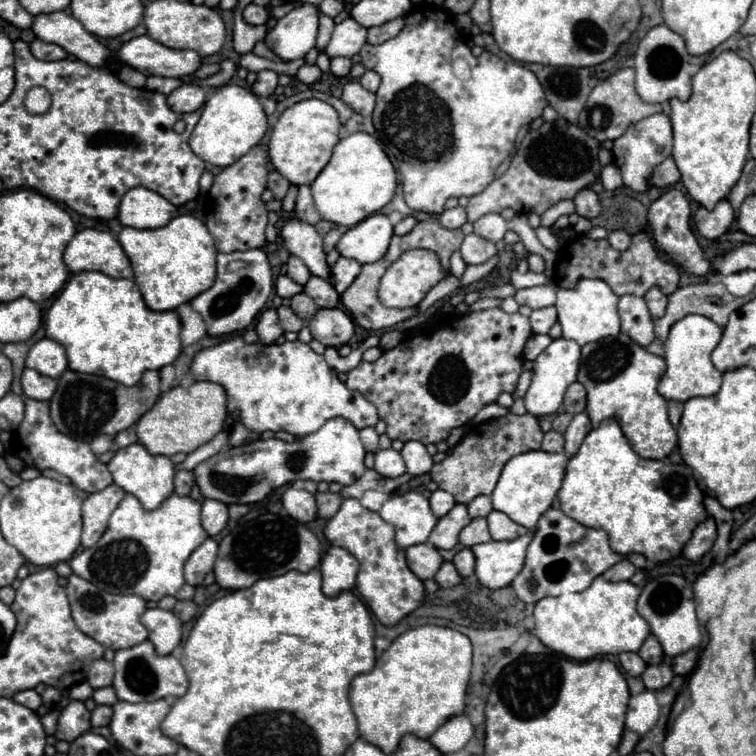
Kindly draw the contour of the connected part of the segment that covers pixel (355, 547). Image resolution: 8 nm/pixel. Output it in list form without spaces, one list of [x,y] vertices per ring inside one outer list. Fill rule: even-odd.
[[[346,499],[340,511],[328,521],[324,535],[332,545],[344,547],[360,561],[356,589],[384,627],[400,623],[408,613],[424,605],[426,599],[424,583],[408,569],[404,551],[394,545],[394,527],[380,519],[378,513],[364,509],[358,499]]]

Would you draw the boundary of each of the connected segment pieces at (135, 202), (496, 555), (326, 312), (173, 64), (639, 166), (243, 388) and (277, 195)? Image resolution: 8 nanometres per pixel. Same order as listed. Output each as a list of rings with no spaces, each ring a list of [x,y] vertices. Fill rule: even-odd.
[[[134,187],[122,197],[118,221],[124,227],[156,229],[164,227],[172,217],[176,217],[176,213],[178,207],[174,207],[162,195],[146,187]]]
[[[526,533],[512,541],[488,541],[470,547],[476,555],[476,577],[488,589],[502,589],[522,571],[526,559],[526,547],[534,533]]]
[[[318,309],[308,321],[308,329],[316,341],[326,347],[342,347],[354,335],[354,321],[344,309]]]
[[[148,35],[130,39],[116,55],[120,61],[142,71],[146,77],[160,75],[182,79],[186,75],[194,75],[202,65],[202,59],[196,51],[176,51],[156,43]]]
[[[656,113],[634,123],[620,139],[614,141],[614,147],[612,147],[614,163],[622,171],[624,185],[636,193],[644,193],[650,187],[654,169],[666,157],[670,157],[670,151],[672,151],[672,123],[664,113]]]
[[[242,337],[226,339],[214,347],[202,349],[196,353],[190,369],[194,381],[214,381],[220,383],[226,389],[228,395],[228,411],[240,411],[242,425],[252,433],[262,431],[288,431],[296,437],[308,435],[312,431],[318,431],[328,419],[332,417],[344,417],[354,423],[356,429],[374,427],[380,417],[376,407],[358,391],[348,389],[326,365],[324,357],[314,353],[310,345],[302,341],[286,341],[282,345],[262,345],[262,343],[244,343]]]
[[[278,171],[268,173],[268,189],[274,193],[274,199],[284,199],[288,187],[290,187],[290,183]]]

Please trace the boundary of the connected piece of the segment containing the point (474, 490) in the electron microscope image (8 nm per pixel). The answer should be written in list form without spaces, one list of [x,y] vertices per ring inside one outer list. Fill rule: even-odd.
[[[508,413],[506,417],[488,421],[484,425],[478,425],[472,429],[448,455],[442,463],[436,463],[430,471],[432,481],[438,483],[440,489],[454,495],[456,503],[470,503],[478,495],[490,495],[498,483],[500,471],[506,465],[506,461],[514,455],[540,449],[542,445],[542,429],[538,423],[538,417],[526,413],[526,415],[514,415]]]

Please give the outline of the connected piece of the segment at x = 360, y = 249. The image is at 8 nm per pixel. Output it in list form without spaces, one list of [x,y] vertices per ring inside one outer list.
[[[384,213],[370,215],[368,219],[360,221],[356,227],[348,229],[336,249],[342,257],[356,259],[358,263],[374,263],[384,257],[388,251],[390,239],[394,235],[394,225]]]

